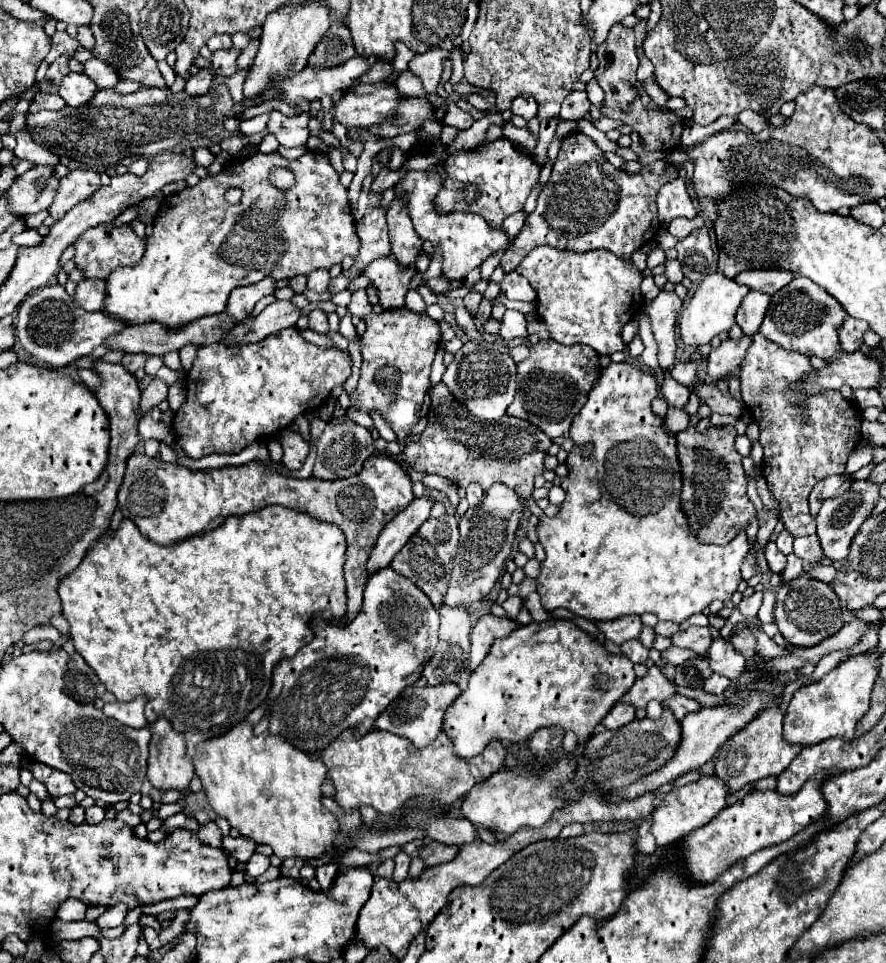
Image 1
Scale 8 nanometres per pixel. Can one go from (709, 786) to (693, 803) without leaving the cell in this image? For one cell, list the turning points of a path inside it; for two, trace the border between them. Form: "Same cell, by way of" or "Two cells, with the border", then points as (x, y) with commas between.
Same cell, by way of (697, 795)

